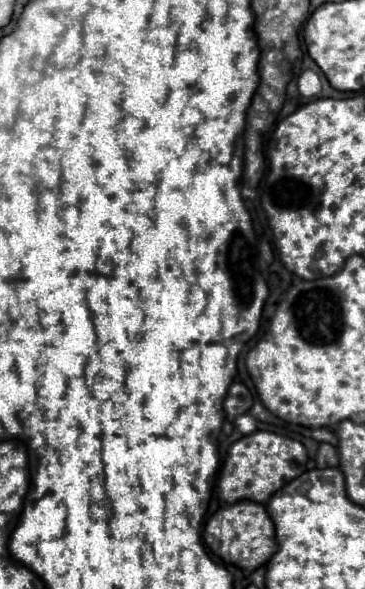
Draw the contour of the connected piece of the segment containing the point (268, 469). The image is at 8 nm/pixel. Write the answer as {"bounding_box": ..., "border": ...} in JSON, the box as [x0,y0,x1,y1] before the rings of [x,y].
{"bounding_box":[219,430,307,504],"border":[[[263,430],[253,432],[249,436],[243,436],[229,448],[227,460],[221,468],[219,494],[227,504],[235,504],[239,500],[265,504],[281,486],[301,476],[305,464],[307,464],[307,450],[301,442],[273,432]]]}

